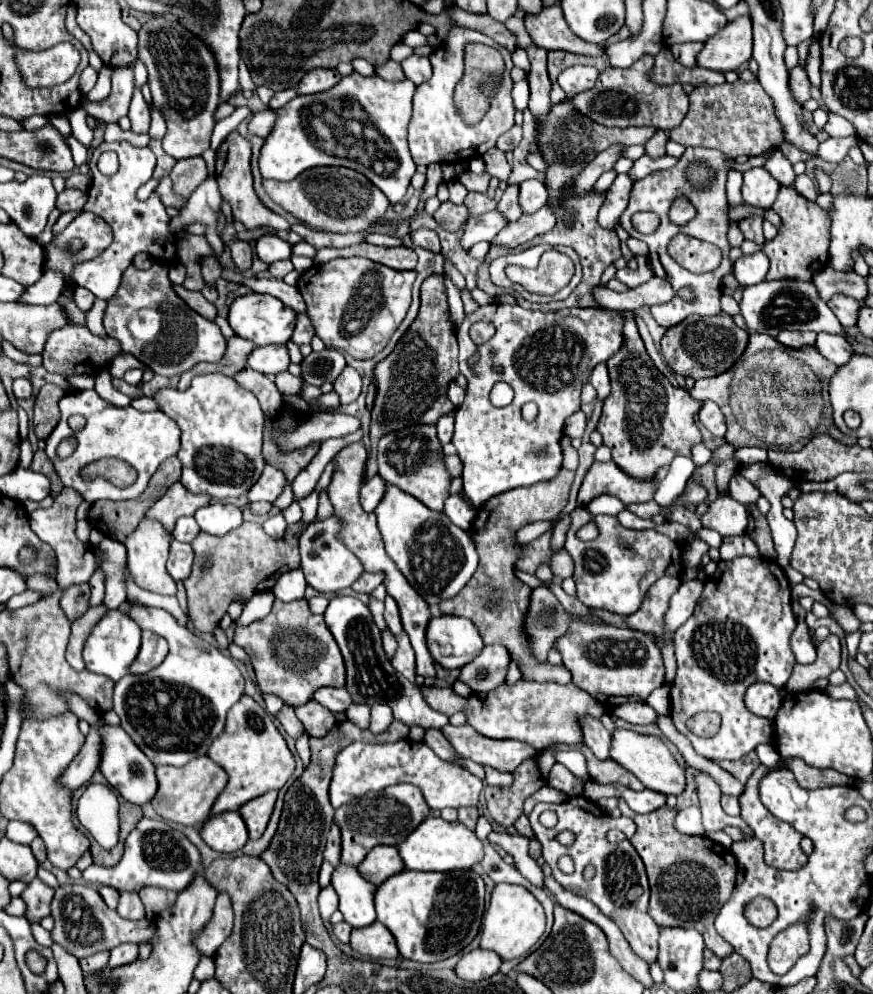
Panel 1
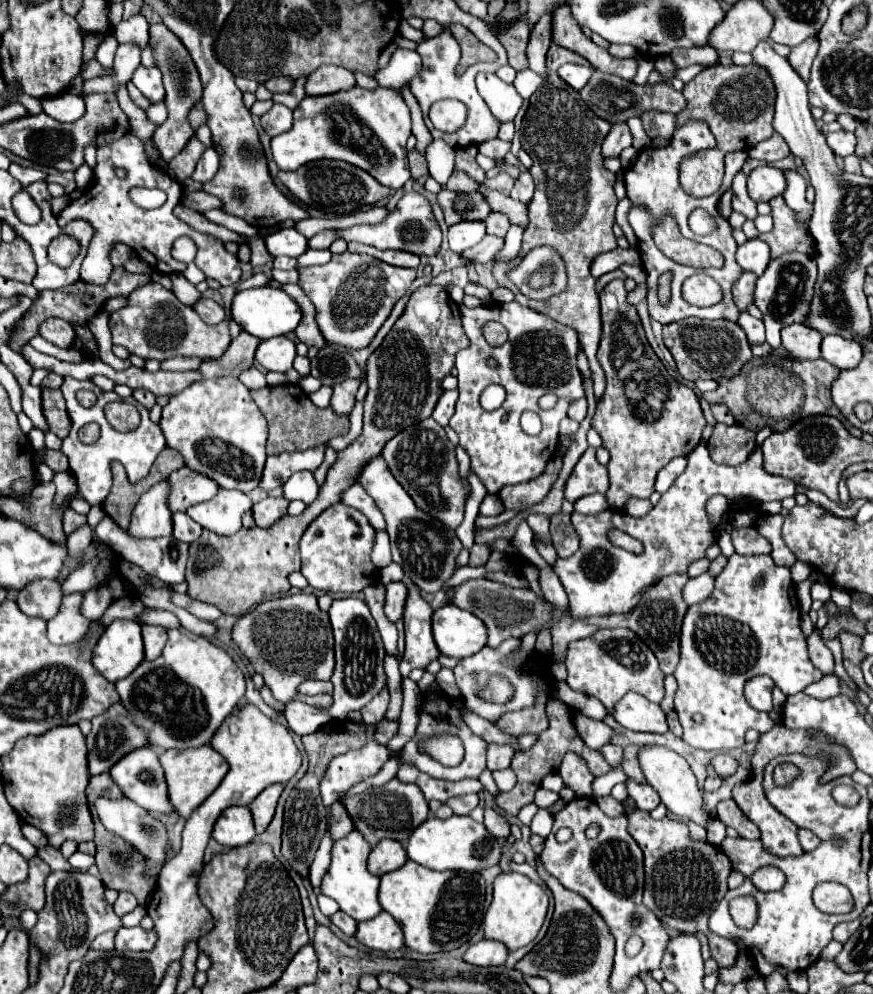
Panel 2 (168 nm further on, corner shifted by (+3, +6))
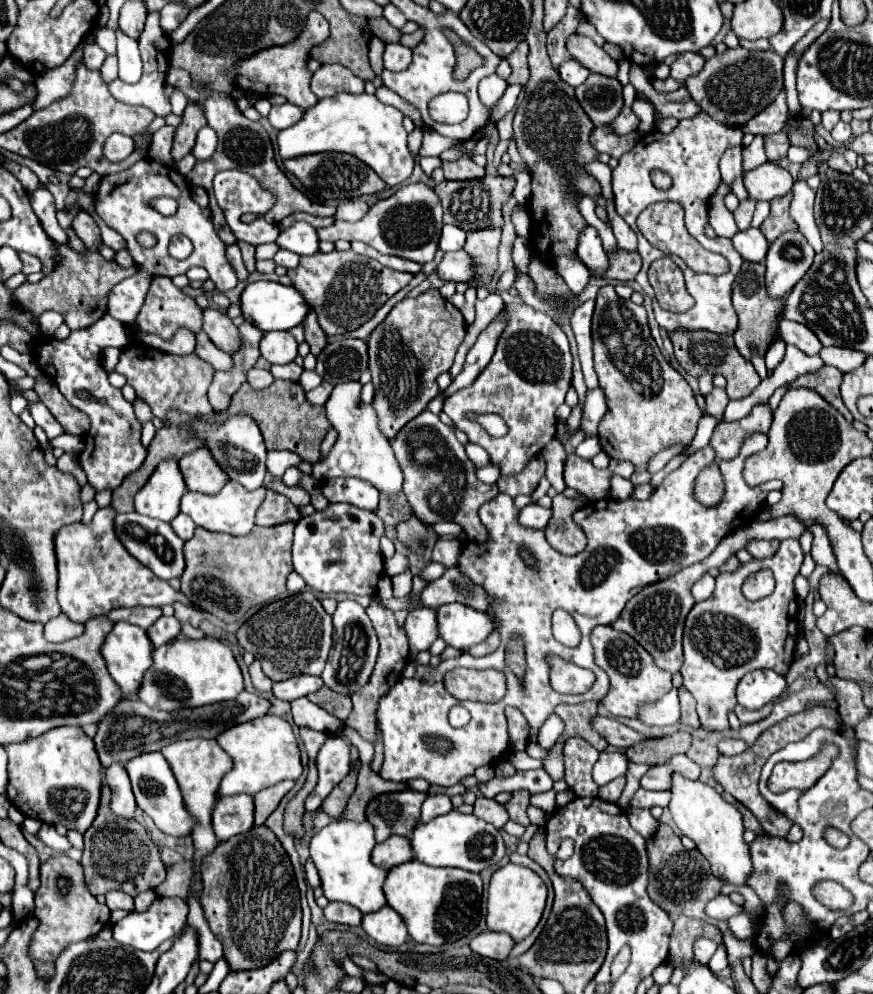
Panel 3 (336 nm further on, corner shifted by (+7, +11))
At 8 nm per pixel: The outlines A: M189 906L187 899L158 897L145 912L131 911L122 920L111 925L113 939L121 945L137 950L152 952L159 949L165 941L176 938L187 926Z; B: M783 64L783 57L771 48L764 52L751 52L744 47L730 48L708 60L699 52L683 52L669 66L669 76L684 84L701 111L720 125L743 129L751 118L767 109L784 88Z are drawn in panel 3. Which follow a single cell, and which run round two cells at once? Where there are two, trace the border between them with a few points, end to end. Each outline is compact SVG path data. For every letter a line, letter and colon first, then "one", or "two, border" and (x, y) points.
A: one
B: two, border (705, 60), (699, 71), (690, 75), (684, 83)

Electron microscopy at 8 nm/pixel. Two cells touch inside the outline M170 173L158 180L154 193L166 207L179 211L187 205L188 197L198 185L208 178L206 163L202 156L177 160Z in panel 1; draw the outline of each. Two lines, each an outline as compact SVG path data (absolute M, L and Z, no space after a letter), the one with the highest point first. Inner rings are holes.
M191 157L177 160L170 171L175 195L188 199L198 185L208 178L206 163L203 157Z
M169 175L159 179L158 186L155 188L154 193L158 195L161 202L163 202L166 207L173 207L173 209L179 211L187 205L188 199L183 199L175 195L172 182Z

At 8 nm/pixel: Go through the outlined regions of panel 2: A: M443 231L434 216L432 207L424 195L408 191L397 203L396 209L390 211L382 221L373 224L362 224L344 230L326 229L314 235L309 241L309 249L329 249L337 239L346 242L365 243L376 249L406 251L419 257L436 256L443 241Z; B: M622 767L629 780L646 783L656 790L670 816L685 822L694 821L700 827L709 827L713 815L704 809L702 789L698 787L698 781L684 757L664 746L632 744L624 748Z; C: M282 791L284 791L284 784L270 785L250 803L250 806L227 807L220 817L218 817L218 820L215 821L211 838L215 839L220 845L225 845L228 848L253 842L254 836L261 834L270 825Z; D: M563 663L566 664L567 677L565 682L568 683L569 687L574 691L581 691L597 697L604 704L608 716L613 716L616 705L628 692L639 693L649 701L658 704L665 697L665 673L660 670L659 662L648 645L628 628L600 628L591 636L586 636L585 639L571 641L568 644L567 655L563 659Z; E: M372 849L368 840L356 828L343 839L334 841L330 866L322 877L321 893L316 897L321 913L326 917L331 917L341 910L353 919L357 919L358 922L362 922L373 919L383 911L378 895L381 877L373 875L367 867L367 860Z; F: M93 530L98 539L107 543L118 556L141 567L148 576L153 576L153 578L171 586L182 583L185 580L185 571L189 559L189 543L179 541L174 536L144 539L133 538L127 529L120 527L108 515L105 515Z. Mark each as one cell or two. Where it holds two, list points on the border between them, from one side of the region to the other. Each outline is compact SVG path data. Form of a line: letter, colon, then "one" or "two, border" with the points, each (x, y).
A: one
B: two, border (641, 746), (638, 752), (638, 762), (645, 782)
C: two, border (250, 806), (254, 830), (257, 833)
D: one
E: two, border (321, 893), (329, 896), (340, 909)
F: one

